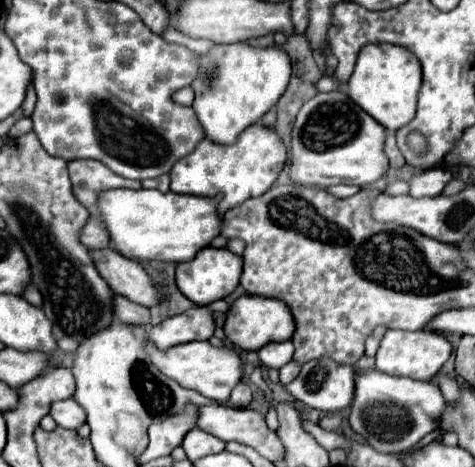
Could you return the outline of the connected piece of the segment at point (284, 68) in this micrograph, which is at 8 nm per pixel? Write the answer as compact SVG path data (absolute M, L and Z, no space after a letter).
M245 42L213 44L213 48L199 56L199 74L191 88L195 92L193 110L213 142L231 144L249 126L277 104L291 78L291 58L279 46L257 48Z

